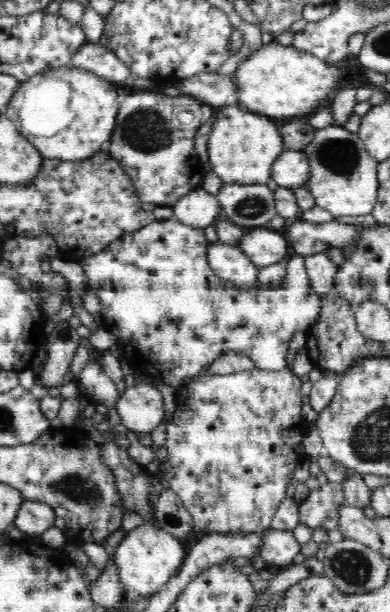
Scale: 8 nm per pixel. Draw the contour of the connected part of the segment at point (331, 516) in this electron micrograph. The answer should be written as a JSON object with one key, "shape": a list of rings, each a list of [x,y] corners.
{"shape":[[[327,483],[319,491],[310,491],[299,507],[299,522],[307,525],[311,531],[337,527],[335,507],[343,501],[343,489],[341,484]]]}

